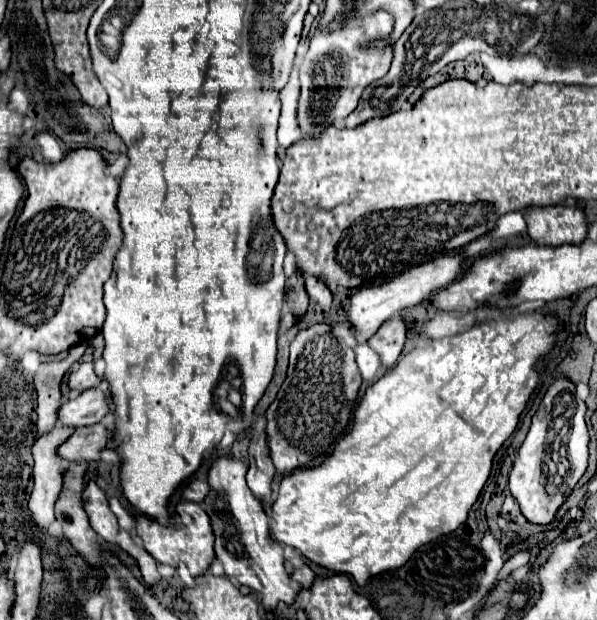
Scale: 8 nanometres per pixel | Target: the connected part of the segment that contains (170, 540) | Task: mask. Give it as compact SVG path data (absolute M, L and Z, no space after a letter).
M194 479L190 485L186 485L182 495L184 495L184 499L188 499L192 503L180 503L176 507L178 521L170 523L170 525L158 525L158 521L130 511L136 517L136 529L138 529L138 535L140 535L142 543L144 543L144 549L158 563L166 563L166 565L172 565L172 567L178 567L180 563L184 563L192 577L196 577L200 573L206 573L210 569L212 561L216 559L216 553L214 553L214 539L216 537L214 537L208 513L200 505L196 505L196 503L202 503L208 497L208 493L210 493L210 487L208 487L206 481Z

